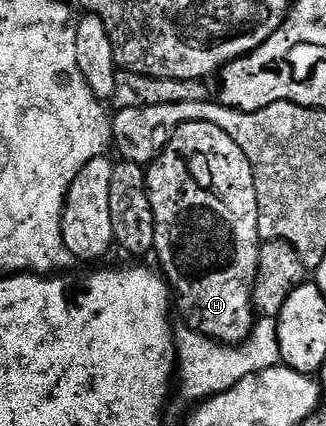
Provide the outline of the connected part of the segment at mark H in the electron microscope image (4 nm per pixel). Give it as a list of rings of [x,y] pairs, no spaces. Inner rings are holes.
[[[182,123],[172,134],[172,140],[153,163],[147,164],[148,196],[154,209],[154,256],[160,264],[169,288],[178,300],[178,307],[184,310],[188,318],[187,326],[207,339],[214,339],[225,345],[240,345],[251,335],[252,328],[258,322],[258,312],[252,301],[254,285],[258,277],[258,261],[262,240],[258,233],[258,203],[257,187],[254,181],[253,169],[246,153],[238,149],[238,141],[230,137],[218,125],[213,123]],[[196,147],[202,151],[202,173],[206,173],[206,157],[210,155],[228,155],[228,159],[212,159],[212,173],[226,171],[230,181],[224,177],[217,188],[207,183],[205,176],[195,171],[190,165],[190,155],[196,153]]]

